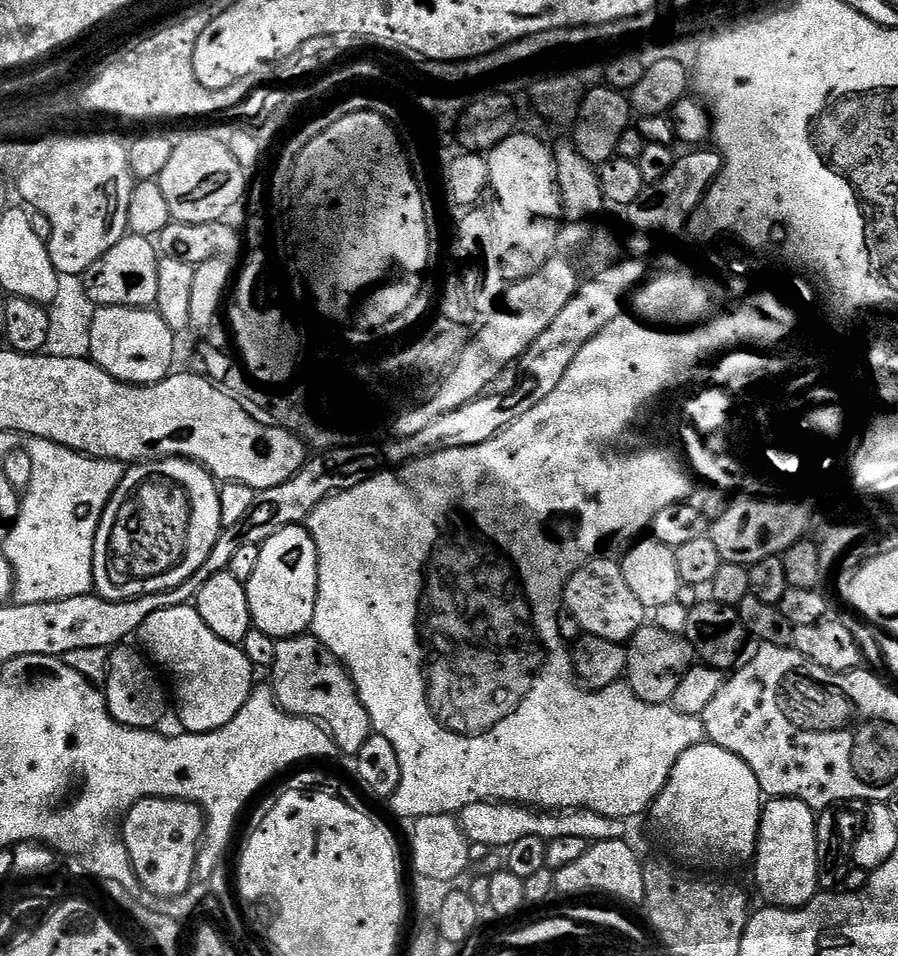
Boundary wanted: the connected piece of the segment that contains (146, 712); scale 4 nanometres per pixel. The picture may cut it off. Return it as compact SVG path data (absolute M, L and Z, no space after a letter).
M116 646L107 653L107 672L102 681L102 691L104 700L108 703L108 712L126 728L159 729L159 724L164 720L164 711L167 708L169 711L170 708L169 693L168 696L164 693L164 688L156 677L157 669L149 663L145 653L140 650L135 652L128 647Z

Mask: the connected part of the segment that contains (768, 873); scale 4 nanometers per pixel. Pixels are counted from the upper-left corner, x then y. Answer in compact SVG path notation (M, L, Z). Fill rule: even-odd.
M772 798L760 813L760 839L756 841L756 880L773 905L803 908L818 895L816 875L817 813L801 800Z

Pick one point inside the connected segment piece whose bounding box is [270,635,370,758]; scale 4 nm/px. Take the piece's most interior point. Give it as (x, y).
(305, 686)

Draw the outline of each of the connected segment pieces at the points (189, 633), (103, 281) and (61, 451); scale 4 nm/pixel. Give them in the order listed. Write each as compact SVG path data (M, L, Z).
M191 603L150 614L142 622L138 640L144 643L143 651L172 675L176 687L174 712L176 708L184 732L217 732L246 706L246 698L254 691L254 665L237 645L227 644L213 635Z
M125 234L118 246L110 246L98 262L89 266L82 279L85 294L96 306L109 308L152 308L158 294L158 253L156 245L149 237Z
M33 439L29 444L32 445L27 445L26 451L32 459L30 482L19 501L19 512L2 545L2 555L8 560L15 576L15 599L22 604L41 604L87 596L94 588L92 547L96 541L96 531L100 529L104 508L124 476L125 465L116 460L95 460L92 456L72 452L61 444L51 444L48 440Z

